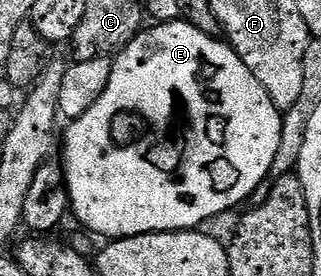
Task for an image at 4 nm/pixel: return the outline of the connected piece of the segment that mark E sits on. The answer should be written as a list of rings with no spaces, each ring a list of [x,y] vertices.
[[[175,18],[175,23],[162,23],[159,27],[147,26],[138,32],[134,40],[119,51],[114,59],[112,77],[108,77],[108,89],[84,113],[73,120],[66,131],[66,161],[64,160],[65,188],[69,191],[69,210],[90,231],[103,235],[103,240],[113,241],[124,237],[137,235],[151,235],[157,231],[189,231],[201,228],[202,223],[238,207],[242,202],[249,200],[254,190],[262,183],[267,182],[272,161],[276,161],[276,149],[280,149],[280,133],[282,132],[283,112],[272,105],[272,97],[264,93],[264,85],[252,77],[252,69],[240,61],[229,42],[221,38],[204,33],[196,29],[196,25],[186,22],[185,19]]]

